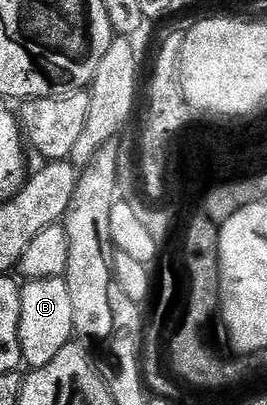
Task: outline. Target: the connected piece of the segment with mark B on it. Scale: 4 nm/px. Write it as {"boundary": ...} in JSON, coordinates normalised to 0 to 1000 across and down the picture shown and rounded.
{"boundary":[[[240,684],[101,691],[79,711],[79,795],[71,798],[71,852],[86,886],[120,911],[169,904],[213,884],[228,854],[270,847],[285,827],[273,795],[270,741]]]}

